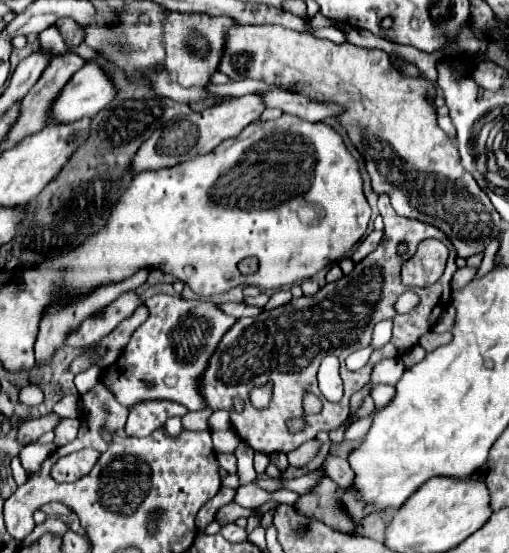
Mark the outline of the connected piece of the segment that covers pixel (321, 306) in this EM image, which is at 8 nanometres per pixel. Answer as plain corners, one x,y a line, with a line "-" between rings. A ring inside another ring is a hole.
384,194
378,198
378,210
380,210
380,216
384,220
384,236
382,236
382,242
380,242
380,246
372,254
368,254
362,262
358,262
348,276
340,278
338,282
326,284
314,296
292,298
288,304
278,306
274,310
262,310
258,316
238,318
236,324
224,334
224,338
216,346
216,354
212,354
212,360
208,360
208,372
204,372
204,384
200,384
200,394
204,396
204,402
206,402
208,408
212,408
212,410
216,410
216,408
230,410
230,422
238,430
240,438
246,444
250,444
250,448
254,452
264,452
264,454
284,452
284,454
288,454
290,450
298,448
302,442
308,442
308,440
316,438
318,432
322,432
322,430
330,432
332,428
338,428
348,418
348,400
350,400
350,396
356,390
360,390
364,384
368,384
370,372
372,372
372,364
376,364
382,358
402,358
418,342
420,336
424,336
426,332
430,332
430,328
434,326
434,322
442,314
442,310
450,304
450,278
456,272
456,250
454,248
450,248
450,258
448,258
448,266
446,266
446,286
438,286
438,288
414,288
414,292
420,296
420,304
412,312
408,312
408,314
396,314
394,304
396,304
398,296
402,292
406,292
406,286
400,280
400,268
402,268
404,256
398,254
398,244
406,244
408,246
408,252
412,252
412,250
416,250
418,242
422,242
424,238
438,238
442,242
450,242
450,240
448,240
448,236
444,236
444,232
440,232
432,224
424,224
420,220
398,216
394,212
392,204
390,204
390,198
384,196
-
386,318
392,318
394,320
392,340
384,348
376,350
370,356
370,364
366,368
362,368
358,372
350,372
344,366
346,356
352,354
352,352
356,352
358,348
368,346
370,344
370,338
372,338
374,324
380,322
380,320
386,320
-
326,354
334,354
342,362
340,374
342,374
344,390
346,392
344,392
342,402
338,402
338,404
332,404
332,402
324,400
324,396
318,390
316,372
318,372
318,366
320,366
320,362
322,362
322,358
-
266,382
272,382
272,400
270,400
270,404
266,408
254,408
252,402
250,402
250,390
254,386
262,386
-
308,392
316,394
322,400
322,412
320,414
312,414
312,416
306,416
304,414
302,400
304,400
304,396
-
236,394
240,394
244,398
244,402
246,402
246,408
240,414
238,412
232,412
232,398
-
294,416
306,416
306,428
300,434
290,434
288,428
286,428
286,420
288,418
294,418

